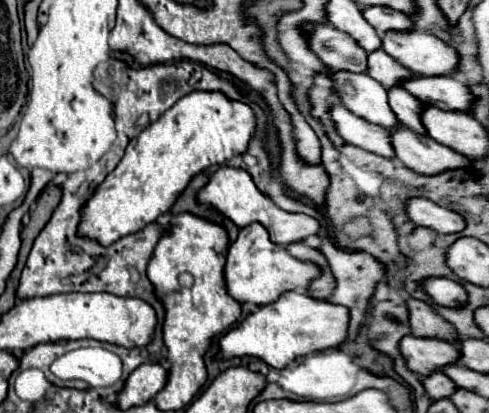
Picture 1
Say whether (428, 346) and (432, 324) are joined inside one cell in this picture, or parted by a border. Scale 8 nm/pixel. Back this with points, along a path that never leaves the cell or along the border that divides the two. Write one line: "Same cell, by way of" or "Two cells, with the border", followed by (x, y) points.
Two cells, with the border (411, 334), (416, 335), (416, 337), (435, 337), (436, 339), (445, 339), (446, 341), (450, 341), (450, 343), (458, 343)

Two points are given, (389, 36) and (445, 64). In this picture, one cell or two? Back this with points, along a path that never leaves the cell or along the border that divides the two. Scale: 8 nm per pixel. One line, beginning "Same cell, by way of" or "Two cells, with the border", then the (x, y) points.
Same cell, by way of (419, 49)

